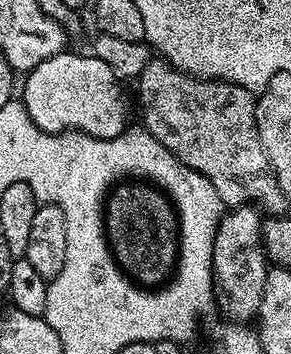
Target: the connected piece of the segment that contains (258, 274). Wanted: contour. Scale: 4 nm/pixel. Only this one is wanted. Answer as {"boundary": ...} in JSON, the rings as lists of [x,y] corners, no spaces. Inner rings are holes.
{"boundary":[[[253,205],[236,207],[223,214],[215,233],[212,265],[216,303],[222,306],[223,313],[230,321],[242,325],[249,324],[257,316],[261,298],[264,297],[268,256],[262,246],[263,218],[263,212]]]}

